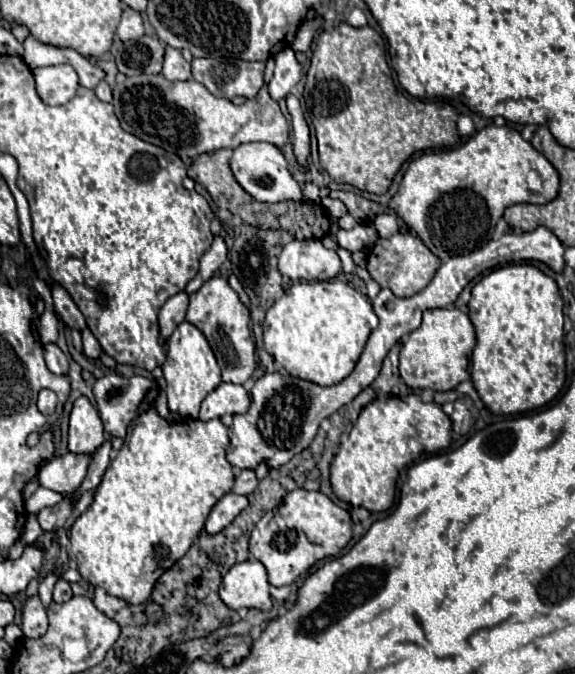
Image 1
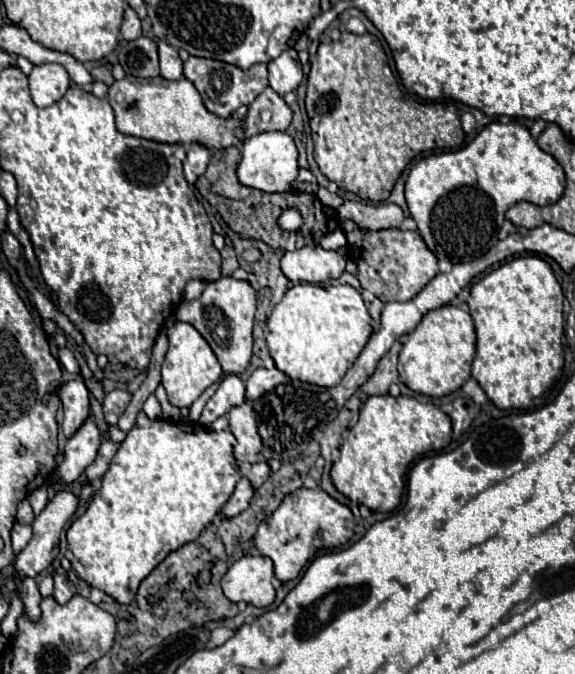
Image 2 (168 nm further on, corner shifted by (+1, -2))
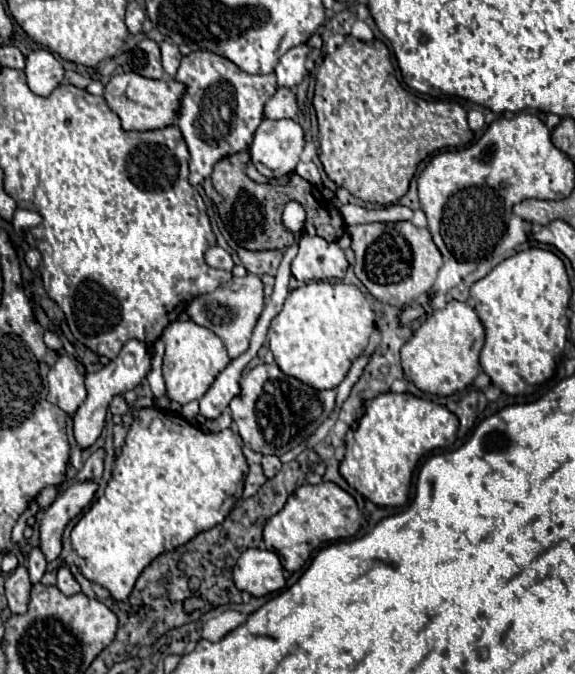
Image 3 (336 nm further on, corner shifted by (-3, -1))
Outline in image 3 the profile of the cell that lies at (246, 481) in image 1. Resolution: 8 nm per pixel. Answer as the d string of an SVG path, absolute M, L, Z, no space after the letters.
M263 456L261 466L263 466L263 474L267 478L273 478L281 470L281 460L277 456Z

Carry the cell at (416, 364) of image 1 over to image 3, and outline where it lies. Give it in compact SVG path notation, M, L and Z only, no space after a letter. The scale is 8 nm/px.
M451 300L443 310L435 310L433 314L429 314L427 320L415 330L413 338L401 348L403 372L405 372L405 376L409 376L413 380L413 384L419 390L435 394L435 396L451 396L455 392L465 390L479 374L479 370L481 370L479 354L481 354L483 342L485 342L485 330L483 330L479 316L475 314L475 310L469 304Z

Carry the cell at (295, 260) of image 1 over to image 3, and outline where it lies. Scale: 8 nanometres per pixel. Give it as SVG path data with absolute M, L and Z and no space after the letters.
M303 236L299 252L291 262L291 272L299 282L343 278L349 264L337 242L327 242L319 236Z

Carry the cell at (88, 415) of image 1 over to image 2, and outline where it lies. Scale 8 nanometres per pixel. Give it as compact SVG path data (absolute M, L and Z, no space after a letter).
M73 379L67 383L61 383L59 387L55 387L49 395L55 395L61 399L63 405L63 433L69 437L73 435L73 431L77 431L77 427L81 427L81 423L89 417L91 409L89 409L89 391L85 387L85 383L81 379Z

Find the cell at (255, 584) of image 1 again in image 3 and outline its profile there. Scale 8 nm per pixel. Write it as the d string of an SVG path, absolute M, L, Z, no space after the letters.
M257 548L245 550L239 556L239 560L237 560L235 568L233 568L233 582L235 582L237 590L249 592L255 598L261 598L261 596L283 590L285 588L285 578L283 578L283 566L281 566L279 556L275 552L271 552L271 550L257 550Z

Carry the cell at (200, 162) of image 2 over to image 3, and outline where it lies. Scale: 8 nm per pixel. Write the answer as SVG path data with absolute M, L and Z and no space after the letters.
M207 50L183 56L175 80L187 84L177 126L183 138L187 138L191 154L189 182L197 186L211 174L217 160L251 146L253 134L263 118L263 104L275 94L277 82L275 74L247 74L231 60Z

